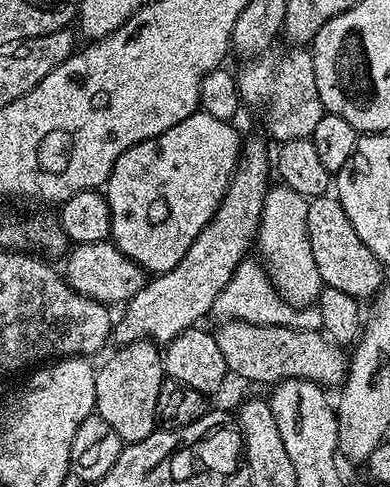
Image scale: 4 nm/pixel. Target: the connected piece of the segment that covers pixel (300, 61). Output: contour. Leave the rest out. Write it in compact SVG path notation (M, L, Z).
M290 47L279 57L267 56L255 60L240 77L240 97L250 105L266 108L266 129L281 143L292 139L313 138L316 123L320 123L323 107L320 91L316 91L316 67L314 55L306 47Z

